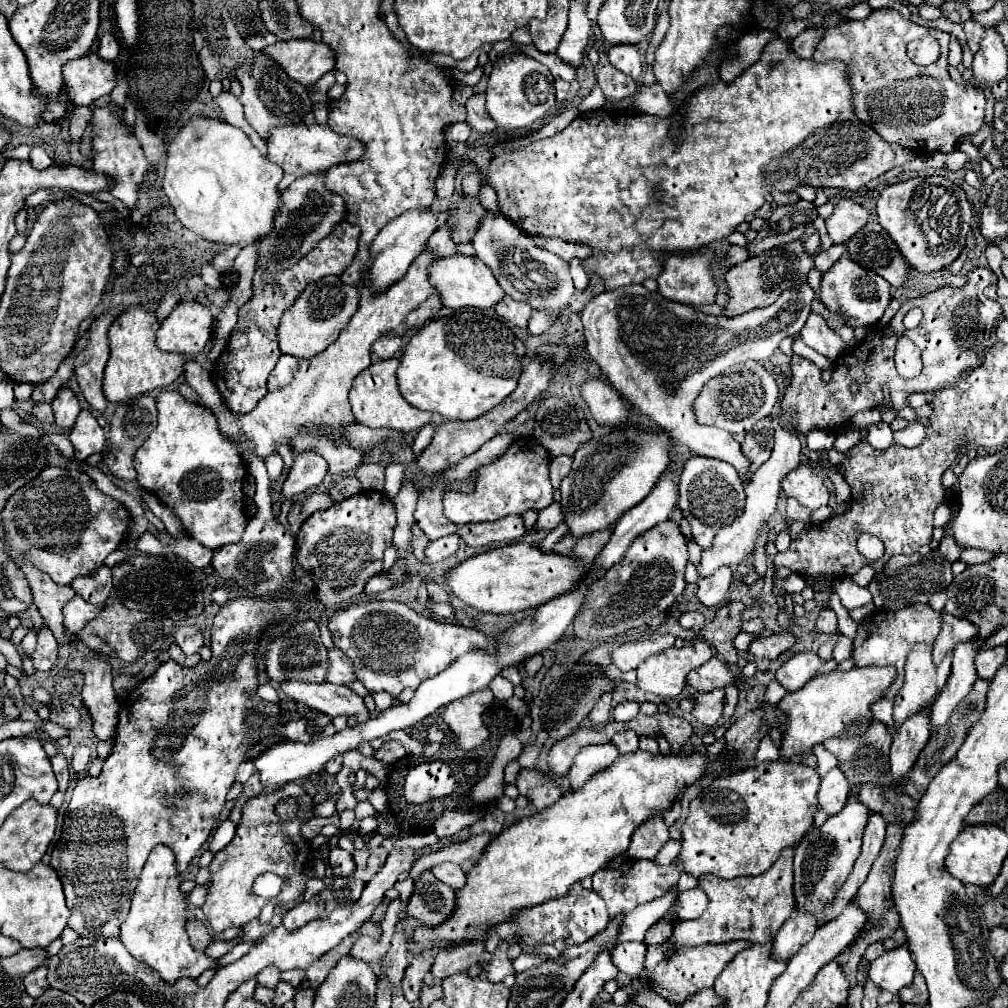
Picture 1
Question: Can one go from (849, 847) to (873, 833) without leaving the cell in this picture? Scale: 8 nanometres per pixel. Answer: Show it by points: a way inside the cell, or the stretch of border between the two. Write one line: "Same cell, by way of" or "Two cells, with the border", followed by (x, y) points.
Two cells, with the border (835, 900), (844, 882), (847, 882), (848, 876), (860, 855), (865, 823), (868, 823), (868, 816), (871, 814), (871, 811)

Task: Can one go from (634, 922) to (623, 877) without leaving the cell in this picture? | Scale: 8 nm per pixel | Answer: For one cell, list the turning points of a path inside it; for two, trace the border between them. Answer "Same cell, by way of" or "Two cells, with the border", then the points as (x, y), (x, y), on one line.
Two cells, with the border (626, 914), (632, 912), (639, 905), (651, 902), (665, 895), (669, 889), (676, 887)

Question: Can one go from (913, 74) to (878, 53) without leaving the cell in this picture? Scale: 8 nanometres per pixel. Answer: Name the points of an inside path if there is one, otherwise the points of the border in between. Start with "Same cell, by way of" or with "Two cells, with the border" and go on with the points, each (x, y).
Same cell, by way of (892, 70)

